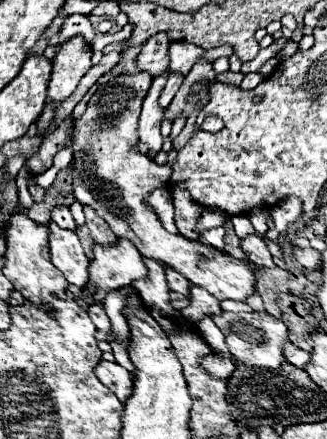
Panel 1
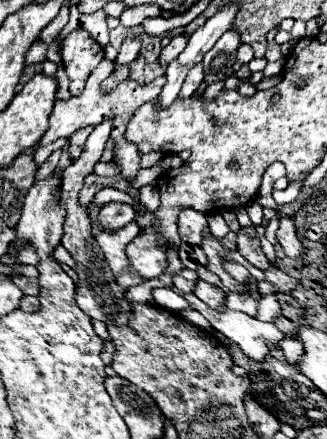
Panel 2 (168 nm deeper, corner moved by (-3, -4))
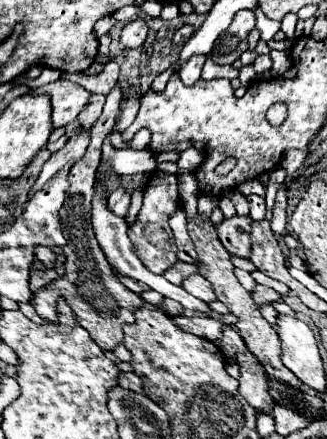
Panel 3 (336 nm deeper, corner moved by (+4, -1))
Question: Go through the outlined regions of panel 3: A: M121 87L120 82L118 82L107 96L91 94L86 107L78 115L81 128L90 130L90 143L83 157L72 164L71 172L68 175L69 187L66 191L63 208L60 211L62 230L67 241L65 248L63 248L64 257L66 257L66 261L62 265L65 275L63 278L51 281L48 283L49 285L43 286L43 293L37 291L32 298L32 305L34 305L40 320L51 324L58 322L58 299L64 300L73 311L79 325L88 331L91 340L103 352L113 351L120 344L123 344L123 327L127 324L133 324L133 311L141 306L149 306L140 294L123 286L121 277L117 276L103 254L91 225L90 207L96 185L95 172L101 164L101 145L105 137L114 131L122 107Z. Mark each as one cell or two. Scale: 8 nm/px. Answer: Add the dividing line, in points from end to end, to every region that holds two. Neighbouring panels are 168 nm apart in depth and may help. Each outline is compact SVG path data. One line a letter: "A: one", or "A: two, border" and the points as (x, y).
A: two, border (106, 96), (100, 115), (94, 121), (90, 130)

